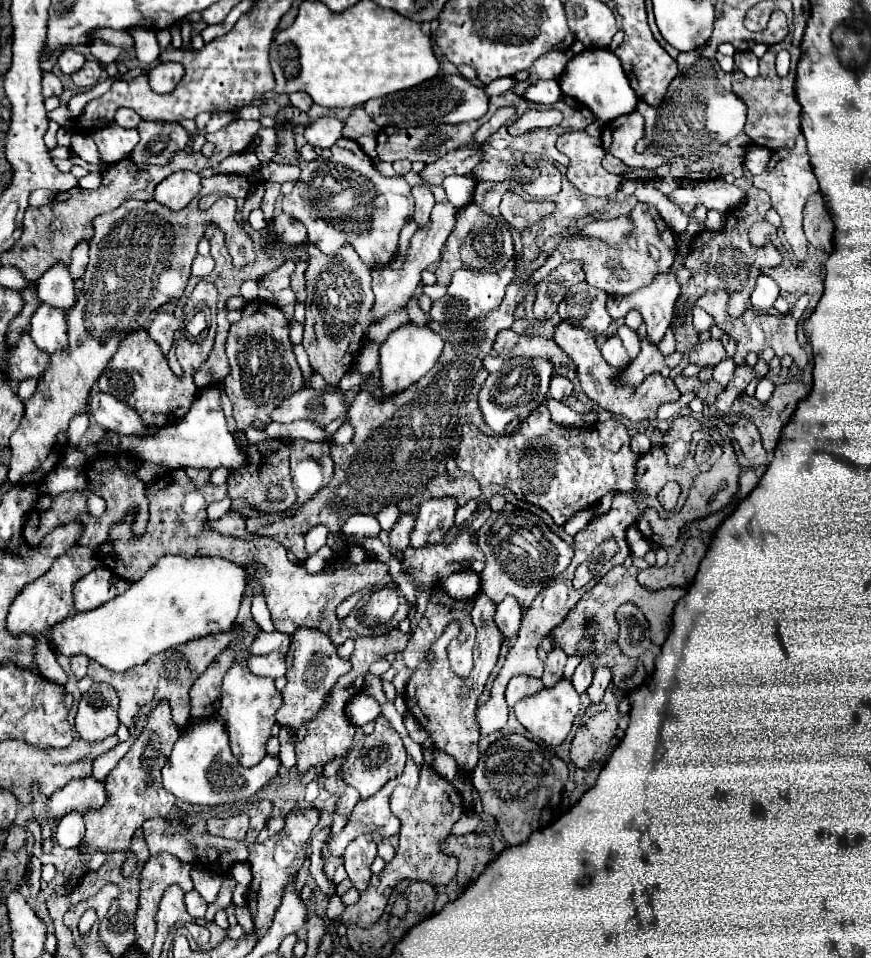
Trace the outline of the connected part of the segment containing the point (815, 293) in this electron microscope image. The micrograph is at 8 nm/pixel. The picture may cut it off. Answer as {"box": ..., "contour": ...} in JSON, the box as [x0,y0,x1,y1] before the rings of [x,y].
{"box":[763,252,825,310],"contour":[[[821,252],[821,256],[815,256],[811,260],[803,264],[793,264],[789,260],[787,254],[783,254],[783,262],[775,268],[765,268],[763,272],[767,276],[771,276],[779,288],[781,288],[781,296],[789,302],[789,306],[793,306],[801,294],[809,294],[811,296],[811,304],[809,304],[809,310],[815,308],[815,304],[819,302],[821,294],[823,294],[823,274],[821,274],[821,268],[825,264],[825,256]]]}

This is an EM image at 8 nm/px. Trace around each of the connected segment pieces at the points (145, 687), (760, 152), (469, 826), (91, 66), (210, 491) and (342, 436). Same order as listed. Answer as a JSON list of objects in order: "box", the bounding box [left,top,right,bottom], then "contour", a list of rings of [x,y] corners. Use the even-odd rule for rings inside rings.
[{"box":[89,628,237,728],"contour":[[[237,628],[233,632],[229,632],[229,636],[205,636],[199,640],[193,640],[189,644],[177,646],[177,648],[169,648],[163,654],[153,656],[151,660],[147,660],[143,666],[137,666],[125,674],[115,674],[109,672],[105,668],[101,668],[99,664],[89,662],[89,676],[93,676],[95,680],[103,680],[107,684],[111,684],[115,688],[115,692],[119,694],[119,720],[127,726],[133,726],[137,718],[147,716],[155,704],[151,696],[159,696],[167,698],[171,702],[171,712],[173,712],[173,720],[177,720],[177,726],[183,728],[189,720],[189,690],[193,686],[193,682],[207,670],[207,666],[215,660],[215,656],[219,656],[227,644],[231,640],[235,640],[237,636]],[[159,682],[163,682],[163,692],[159,688]]]},{"box":[745,146,771,174],"contour":[[[749,146],[747,148],[747,154],[745,154],[745,168],[751,172],[751,174],[761,174],[763,168],[767,166],[771,158],[771,150],[769,148],[761,148],[761,146]]]},{"box":[451,812,479,836],"contour":[[[467,812],[467,814],[463,814],[463,816],[455,822],[451,834],[453,834],[453,836],[465,836],[465,834],[471,834],[471,832],[475,832],[477,824],[479,824],[479,816],[477,816],[475,812]]]},{"box":[71,60,101,88],"contour":[[[87,60],[83,68],[71,74],[71,80],[77,88],[91,88],[99,82],[99,78],[101,78],[101,64],[97,60]]]},{"box":[95,470,411,646],"contour":[[[171,470],[171,472],[167,472],[165,476],[161,476],[161,480],[155,480],[155,482],[149,484],[147,498],[149,498],[149,502],[151,502],[151,510],[149,510],[149,512],[151,512],[151,518],[149,518],[145,536],[143,536],[143,538],[133,538],[131,526],[123,526],[125,530],[121,530],[121,532],[117,532],[117,528],[113,528],[113,530],[109,532],[109,538],[105,540],[105,544],[101,544],[101,546],[95,550],[95,552],[97,552],[97,558],[99,558],[107,568],[111,568],[115,576],[119,576],[119,578],[123,578],[123,580],[127,580],[127,582],[137,582],[139,578],[143,578],[145,572],[155,564],[155,560],[157,560],[157,558],[163,558],[163,556],[167,556],[167,554],[175,554],[175,556],[183,556],[183,558],[193,558],[193,556],[219,556],[219,558],[225,558],[225,560],[229,560],[229,562],[239,564],[241,568],[245,568],[245,572],[247,572],[247,576],[245,576],[245,580],[247,580],[247,590],[245,590],[245,592],[247,592],[247,594],[253,594],[253,586],[251,586],[251,584],[253,584],[253,580],[259,580],[261,594],[265,596],[265,602],[267,602],[267,608],[269,608],[269,612],[271,612],[271,620],[273,620],[277,632],[285,632],[285,634],[293,636],[301,626],[305,626],[305,628],[315,628],[315,630],[325,632],[325,634],[331,638],[331,642],[333,642],[335,646],[341,646],[347,638],[381,636],[381,634],[387,634],[387,632],[395,630],[397,624],[409,614],[409,608],[411,608],[411,606],[405,602],[405,598],[401,598],[401,604],[399,604],[395,616],[389,618],[389,620],[383,620],[383,618],[373,616],[373,614],[357,614],[357,612],[353,612],[351,618],[339,620],[339,618],[335,616],[335,608],[337,608],[347,596],[351,596],[351,594],[355,594],[355,592],[359,592],[359,590],[365,590],[365,582],[367,582],[367,584],[373,584],[373,582],[369,582],[369,576],[371,576],[371,578],[379,578],[379,580],[375,580],[375,584],[377,584],[377,582],[387,582],[387,584],[391,584],[391,576],[389,576],[389,566],[387,566],[387,564],[383,564],[383,562],[379,562],[379,560],[375,560],[375,558],[367,558],[361,566],[351,566],[351,568],[325,568],[325,570],[321,570],[321,572],[317,572],[317,574],[309,574],[303,566],[291,564],[289,558],[287,558],[285,548],[281,548],[281,544],[277,544],[273,538],[239,540],[239,538],[229,538],[229,536],[221,536],[221,534],[213,532],[213,530],[209,528],[209,524],[207,524],[207,518],[205,518],[205,506],[199,504],[199,502],[193,502],[193,496],[195,496],[193,492],[199,494],[199,496],[203,496],[203,504],[205,504],[205,506],[211,504],[211,502],[223,500],[223,498],[227,496],[225,484],[221,484],[221,486],[205,486],[205,488],[197,490],[197,488],[193,486],[193,480],[191,480],[183,470]]]},{"box":[333,422,353,444],"contour":[[[345,422],[337,434],[333,434],[333,444],[347,444],[353,438],[353,426],[349,422]]]}]

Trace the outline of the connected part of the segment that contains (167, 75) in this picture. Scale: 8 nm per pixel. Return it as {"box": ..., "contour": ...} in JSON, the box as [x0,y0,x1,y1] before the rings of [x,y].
{"box":[149,62,183,94],"contour":[[[175,62],[157,64],[155,70],[149,72],[149,84],[151,84],[151,90],[157,92],[157,94],[173,92],[181,78],[183,78],[183,66],[181,66],[181,64],[175,64]]]}

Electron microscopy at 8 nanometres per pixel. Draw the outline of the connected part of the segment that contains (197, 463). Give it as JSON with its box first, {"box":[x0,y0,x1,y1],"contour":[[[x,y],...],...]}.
{"box":[99,386,241,470],"contour":[[[209,386],[197,392],[195,402],[191,404],[191,410],[171,426],[163,426],[153,440],[133,440],[131,436],[121,436],[115,432],[105,432],[99,452],[133,452],[141,456],[143,462],[161,464],[167,468],[209,468],[215,470],[219,466],[233,470],[237,464],[241,464],[241,444],[227,432],[225,416],[223,416],[223,404],[221,404],[221,390],[219,386]]]}

